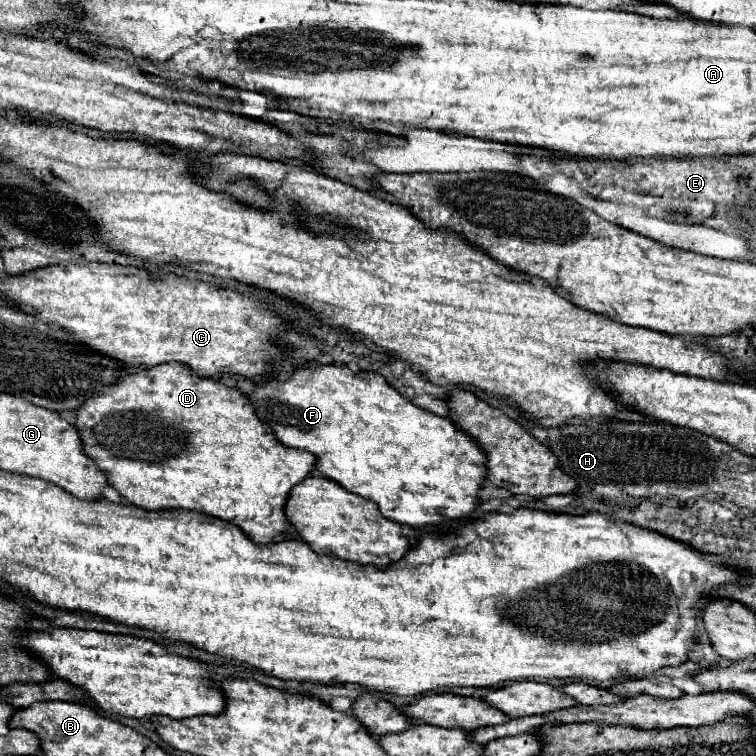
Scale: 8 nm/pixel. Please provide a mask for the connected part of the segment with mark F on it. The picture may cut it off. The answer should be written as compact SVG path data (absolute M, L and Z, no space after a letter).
M304 363L298 365L292 371L292 377L288 381L266 381L266 383L258 383L254 393L246 393L248 401L252 403L256 415L260 421L264 421L272 431L274 437L284 445L284 447L296 447L296 449L304 449L308 453L312 453L316 457L316 469L336 481L338 485L342 485L346 491L352 491L364 499L370 499L378 505L380 513L396 523L406 523L410 527L424 527L424 525L432 525L432 523L442 523L442 521L452 521L452 519L462 519L466 515L470 515L474 511L474 507L478 505L476 493L480 489L480 483L484 481L484 471L486 471L486 459L484 453L480 451L480 447L476 447L474 439L462 435L452 421L448 421L446 417L438 417L432 415L420 407L416 407L414 403L406 401L394 387L390 387L386 383L386 379L378 373L368 373L368 371L358 371L356 375L342 365L314 365L314 363Z

